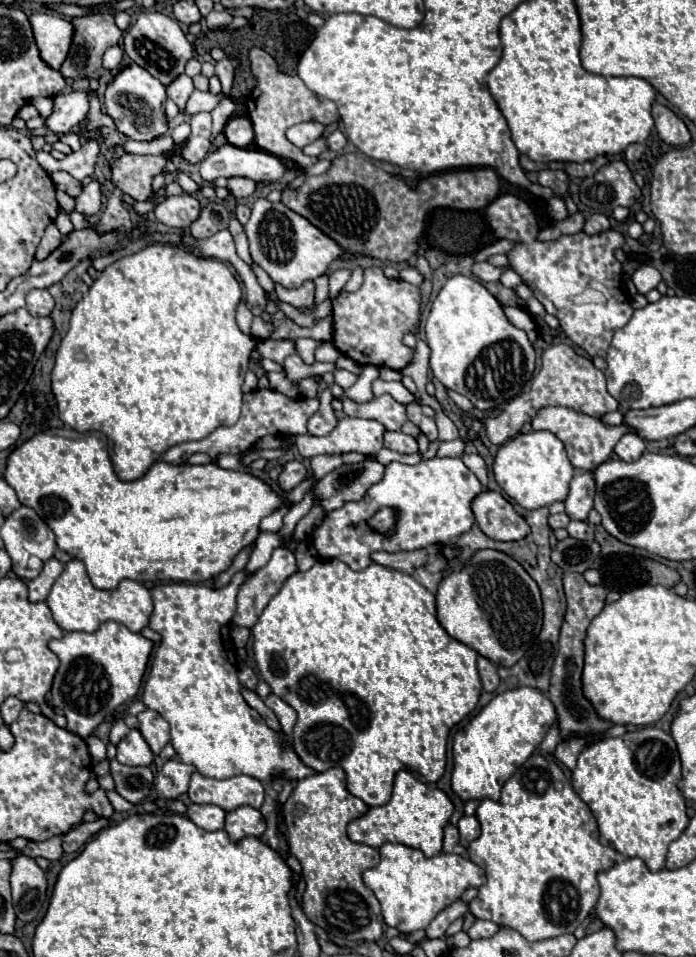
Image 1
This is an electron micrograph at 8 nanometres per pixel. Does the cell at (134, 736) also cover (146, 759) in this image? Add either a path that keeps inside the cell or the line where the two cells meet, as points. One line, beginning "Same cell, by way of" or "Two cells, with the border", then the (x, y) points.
Same cell, by way of (141, 748)

